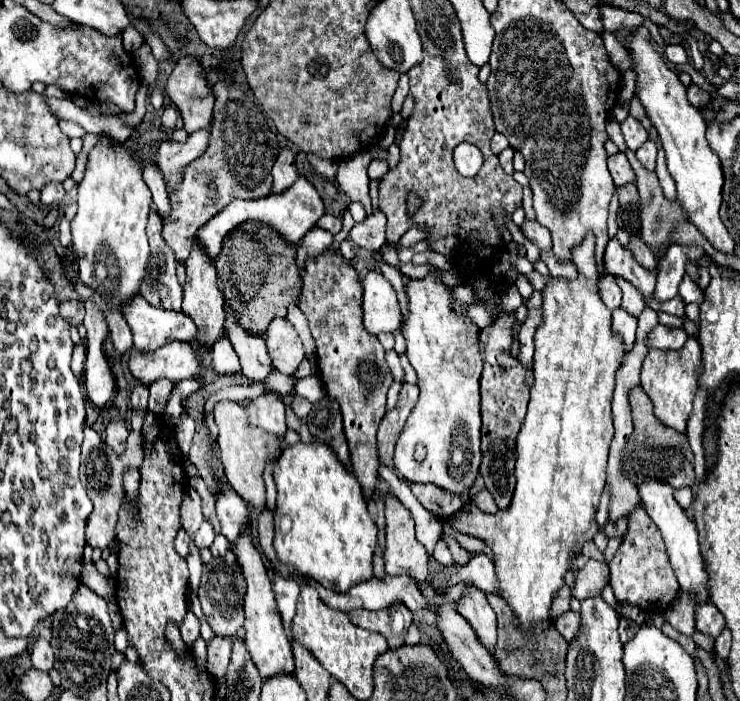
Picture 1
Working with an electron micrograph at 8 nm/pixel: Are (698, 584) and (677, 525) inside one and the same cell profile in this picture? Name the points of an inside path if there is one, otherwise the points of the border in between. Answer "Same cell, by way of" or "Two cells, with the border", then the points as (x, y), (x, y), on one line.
Same cell, by way of (689, 555)

